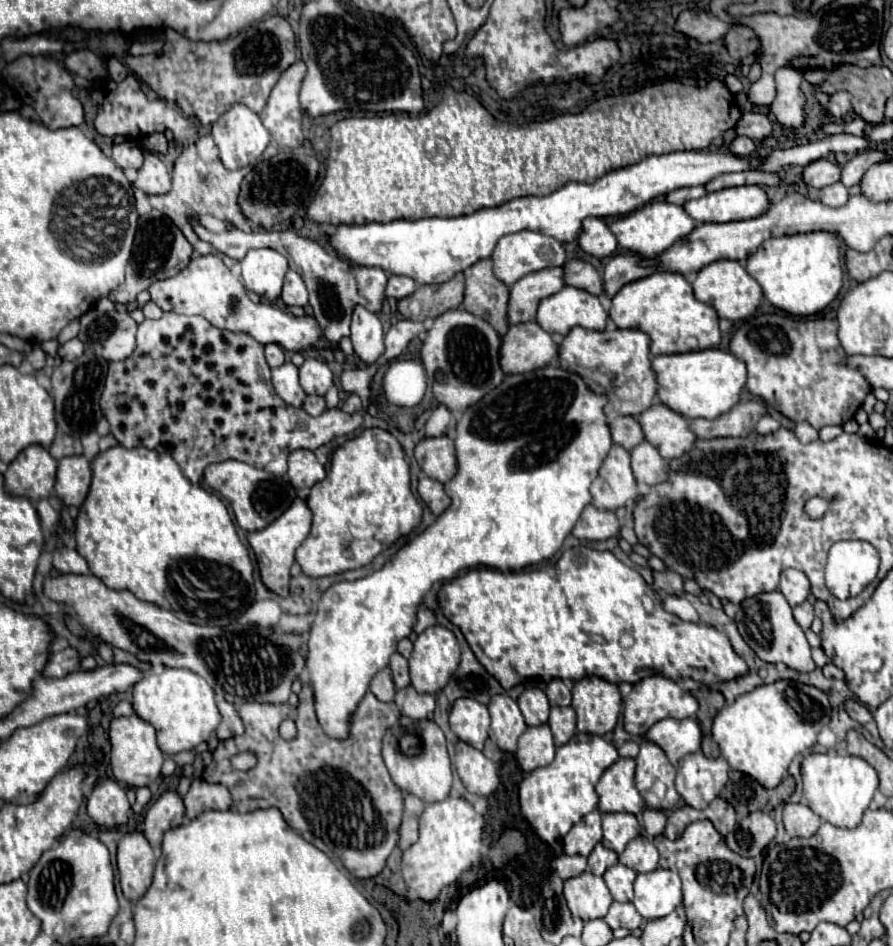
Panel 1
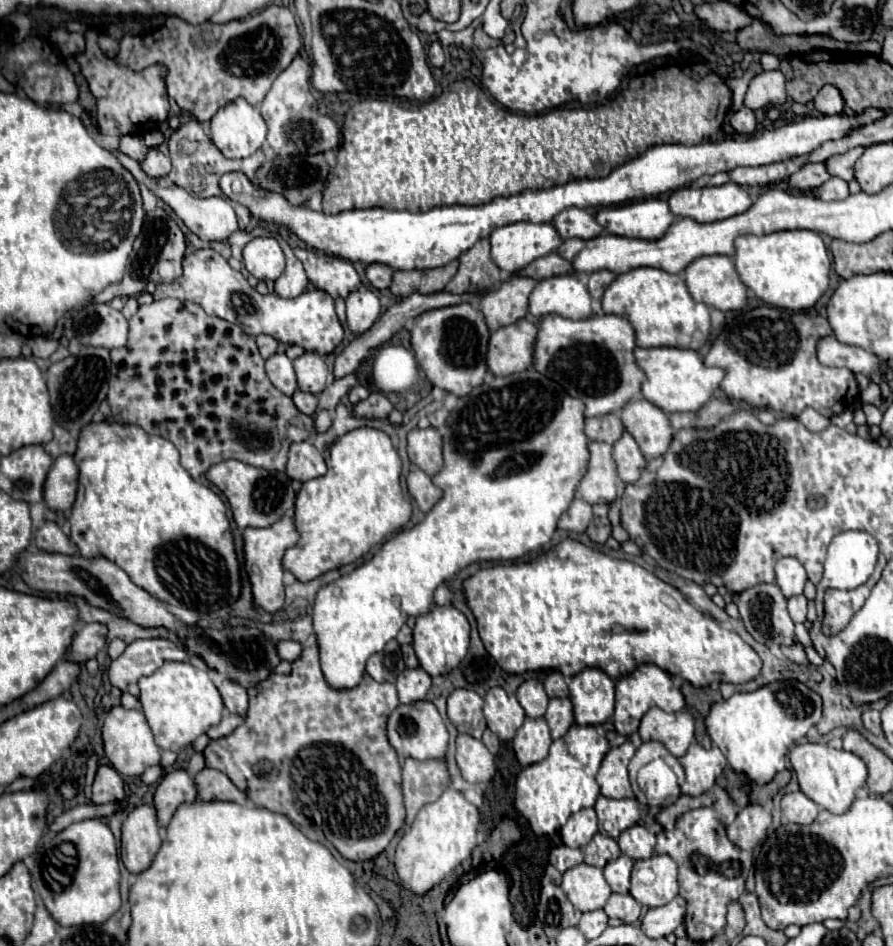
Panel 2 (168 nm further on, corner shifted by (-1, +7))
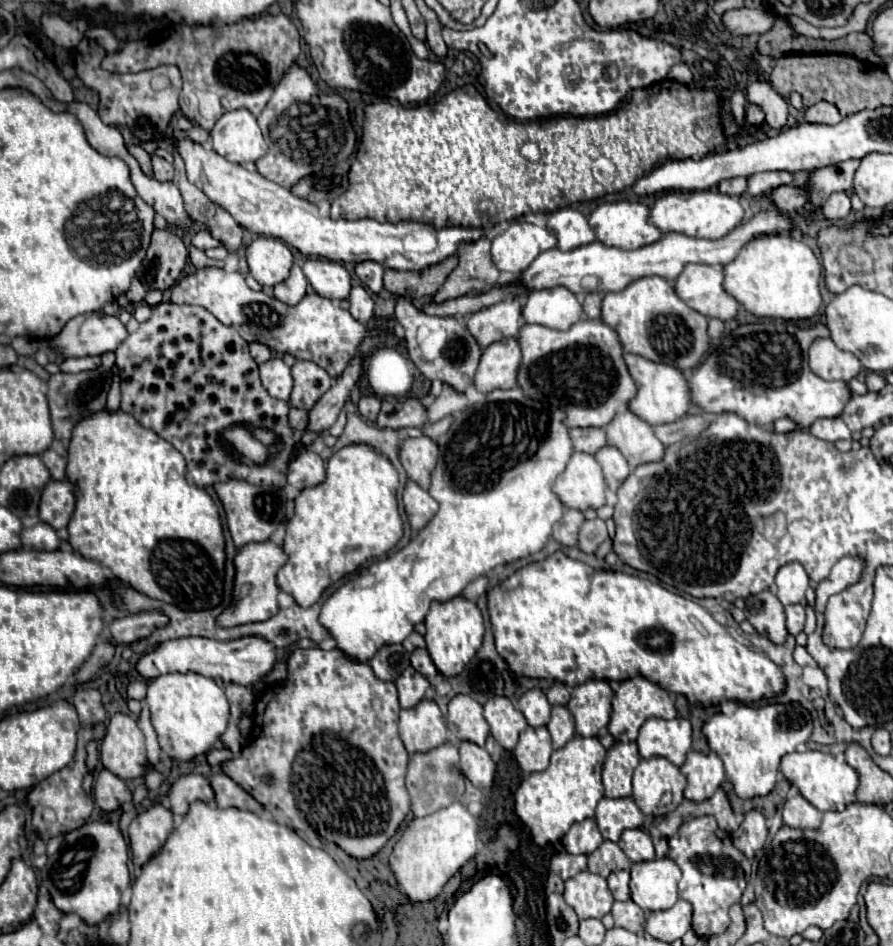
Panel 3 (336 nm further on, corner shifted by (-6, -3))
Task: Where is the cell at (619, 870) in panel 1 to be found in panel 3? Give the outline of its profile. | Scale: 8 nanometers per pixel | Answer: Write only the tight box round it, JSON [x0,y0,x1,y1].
[608,870,630,900]

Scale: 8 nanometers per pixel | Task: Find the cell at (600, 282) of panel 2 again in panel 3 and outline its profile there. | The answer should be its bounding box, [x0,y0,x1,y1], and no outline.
[582,294,602,320]

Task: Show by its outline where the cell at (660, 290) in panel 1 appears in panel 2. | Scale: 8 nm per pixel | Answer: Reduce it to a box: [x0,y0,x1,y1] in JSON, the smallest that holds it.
[603,268,711,350]

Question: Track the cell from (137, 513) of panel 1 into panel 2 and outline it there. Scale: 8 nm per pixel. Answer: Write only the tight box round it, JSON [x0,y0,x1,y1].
[69,424,241,614]

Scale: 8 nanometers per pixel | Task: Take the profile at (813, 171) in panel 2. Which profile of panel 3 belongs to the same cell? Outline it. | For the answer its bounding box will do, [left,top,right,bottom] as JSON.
[770,186,808,212]

